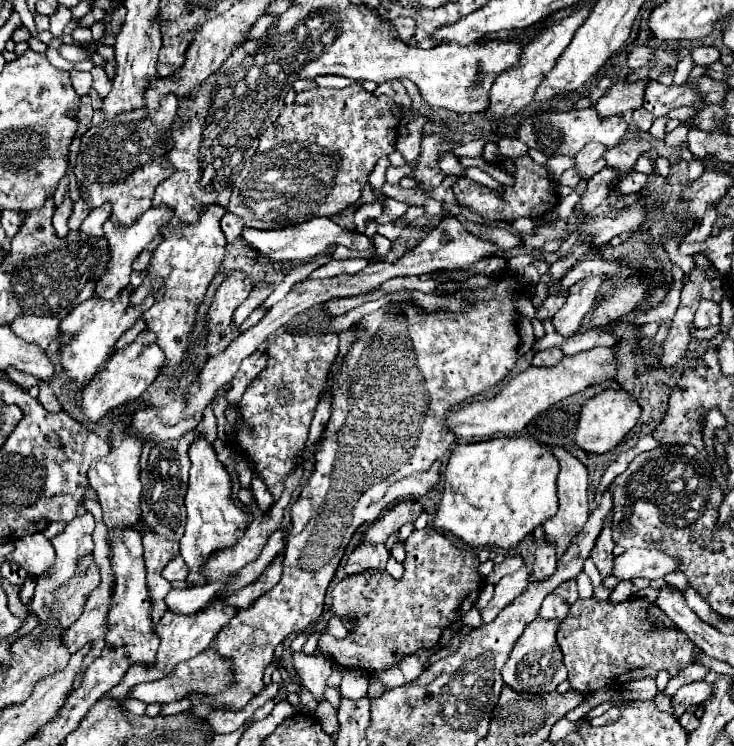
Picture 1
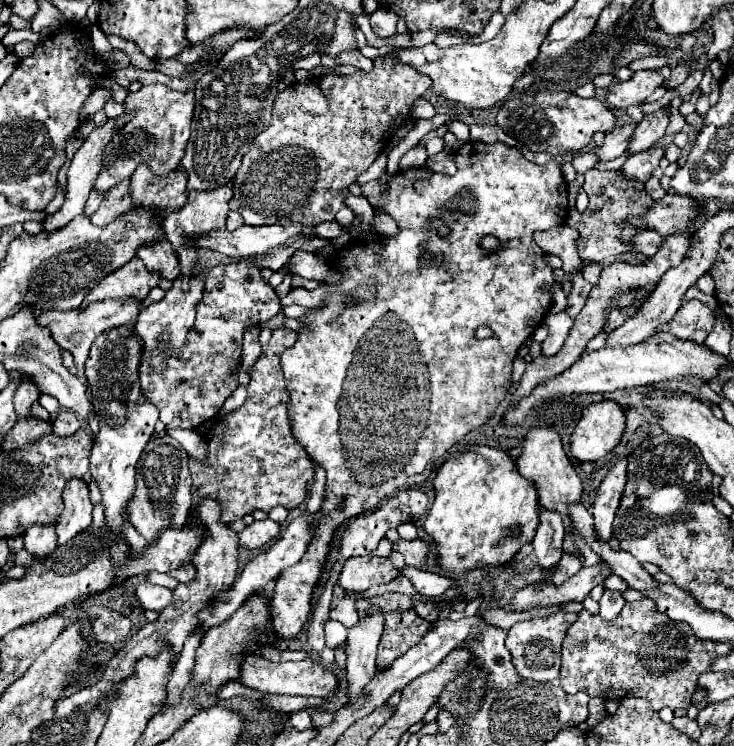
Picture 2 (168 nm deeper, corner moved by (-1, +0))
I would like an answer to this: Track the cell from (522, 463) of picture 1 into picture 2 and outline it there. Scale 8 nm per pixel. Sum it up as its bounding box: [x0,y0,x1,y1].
[423,447,537,577]

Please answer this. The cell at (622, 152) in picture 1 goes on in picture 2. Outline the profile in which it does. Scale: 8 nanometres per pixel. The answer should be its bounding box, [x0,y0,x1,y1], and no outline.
[629,109,669,155]

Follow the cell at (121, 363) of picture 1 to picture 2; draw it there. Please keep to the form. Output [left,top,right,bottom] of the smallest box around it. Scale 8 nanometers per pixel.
[135,271,207,355]

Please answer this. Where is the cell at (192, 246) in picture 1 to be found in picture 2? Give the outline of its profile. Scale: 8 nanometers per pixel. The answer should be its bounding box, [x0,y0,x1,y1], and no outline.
[163,181,233,279]

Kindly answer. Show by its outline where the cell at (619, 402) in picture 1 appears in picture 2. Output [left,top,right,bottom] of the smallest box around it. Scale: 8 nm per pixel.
[571,401,625,463]

